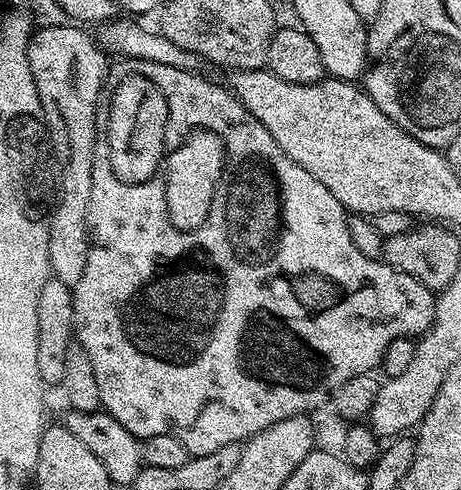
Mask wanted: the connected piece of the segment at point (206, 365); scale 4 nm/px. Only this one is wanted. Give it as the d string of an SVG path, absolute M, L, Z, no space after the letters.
M121 59L120 61L108 68L105 72L105 80L101 86L102 92L112 92L114 86L122 79L129 75L142 75L149 78L163 93L167 103L167 117L165 125L165 146L172 149L179 146L182 138L190 132L201 128L209 130L213 134L217 134L225 147L225 161L222 165L221 176L218 179L217 187L214 189L214 197L211 201L210 212L207 213L206 220L203 225L200 225L194 231L183 232L173 227L167 215L167 205L165 204L165 187L161 177L154 177L142 184L123 184L112 175L109 169L109 151L108 151L108 133L105 129L98 130L97 140L95 141L95 153L91 153L91 201L87 201L87 229L89 230L89 252L87 253L87 269L83 269L83 277L79 277L79 281L73 286L73 329L75 332L76 342L83 345L83 349L87 349L87 357L91 361L91 370L95 373L95 381L99 384L99 397L101 398L101 407L111 417L115 417L115 421L119 421L119 425L123 425L123 429L127 429L127 433L131 433L136 439L142 441L155 437L159 433L167 433L167 437L175 437L175 441L183 441L183 445L189 451L190 456L206 455L207 453L215 453L215 449L223 449L223 445L231 445L232 443L244 444L252 435L257 435L263 429L267 429L271 425L283 421L292 415L303 415L312 412L312 407L317 407L320 403L328 404L332 393L335 389L339 389L339 385L343 385L343 381L347 381L356 375L368 375L374 369L380 368L381 358L387 349L387 345L391 345L393 339L408 339L410 337L419 337L431 325L433 320L433 304L435 302L434 292L430 291L427 285L423 285L419 281L415 281L415 277L411 277L407 273L403 273L399 269L395 269L391 264L382 261L381 259L372 259L371 257L363 257L363 253L359 253L359 249L355 249L355 245L351 245L351 233L349 232L349 215L346 212L345 206L339 201L339 197L335 197L335 193L331 193L331 189L327 189L327 185L323 185L323 181L319 181L319 177L311 177L311 173L307 173L307 169L303 169L303 165L299 165L295 161L291 161L291 157L287 157L287 153L283 153L283 149L279 149L279 145L275 141L275 137L271 137L271 133L267 133L267 129L263 129L263 125L240 101L235 98L228 86L217 83L212 83L209 79L204 79L204 74L196 71L184 71L183 69L175 69L175 65L159 65L155 61L147 61L146 59Z

